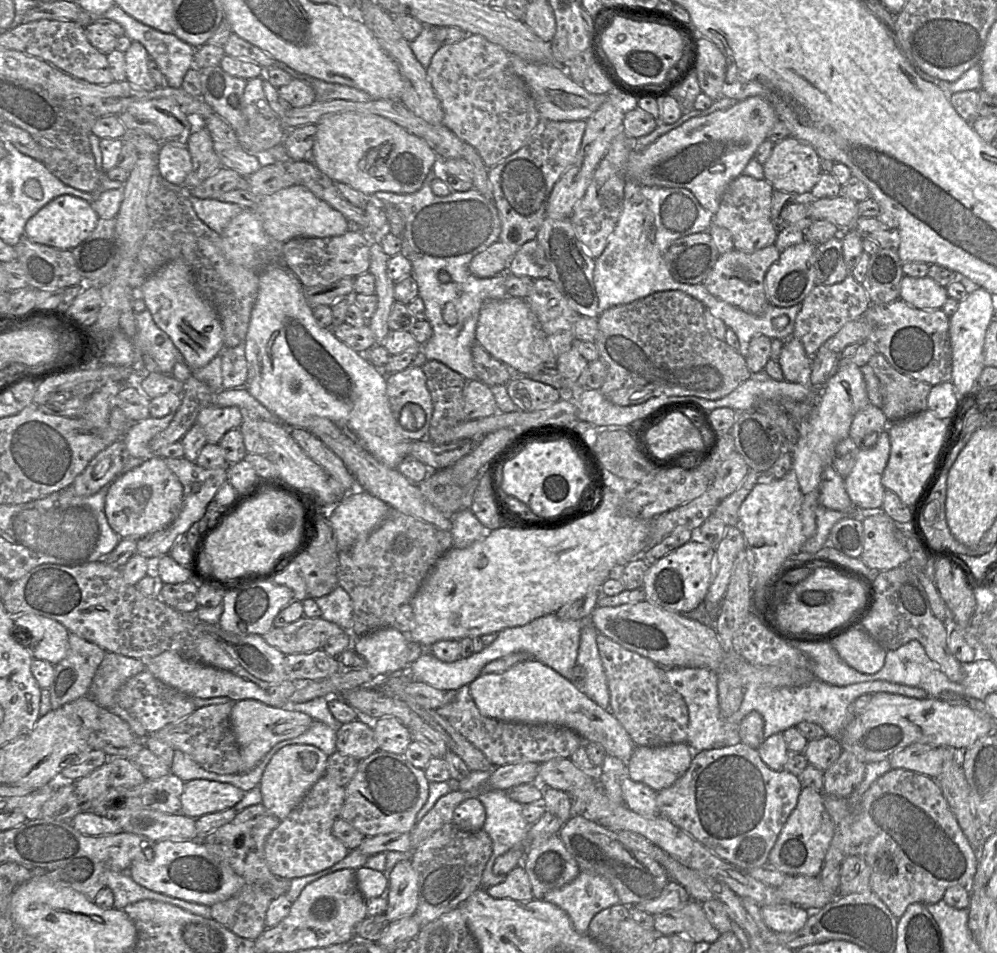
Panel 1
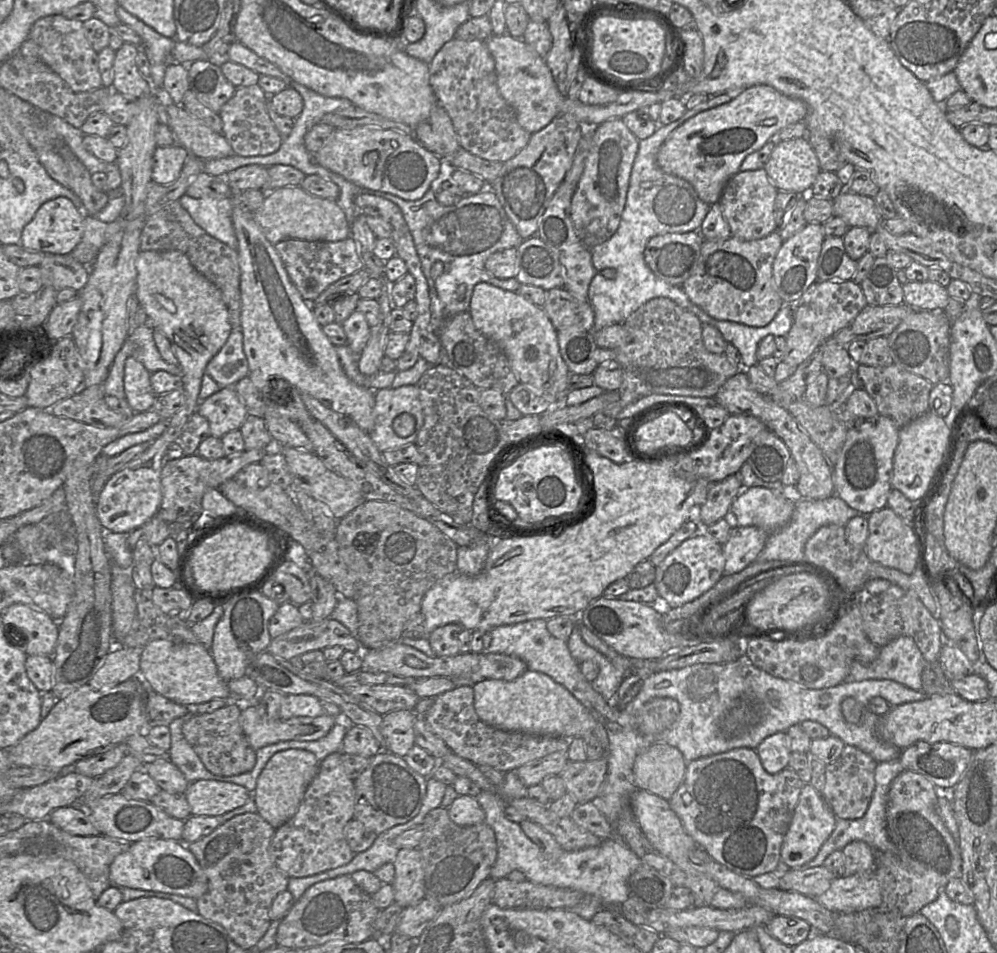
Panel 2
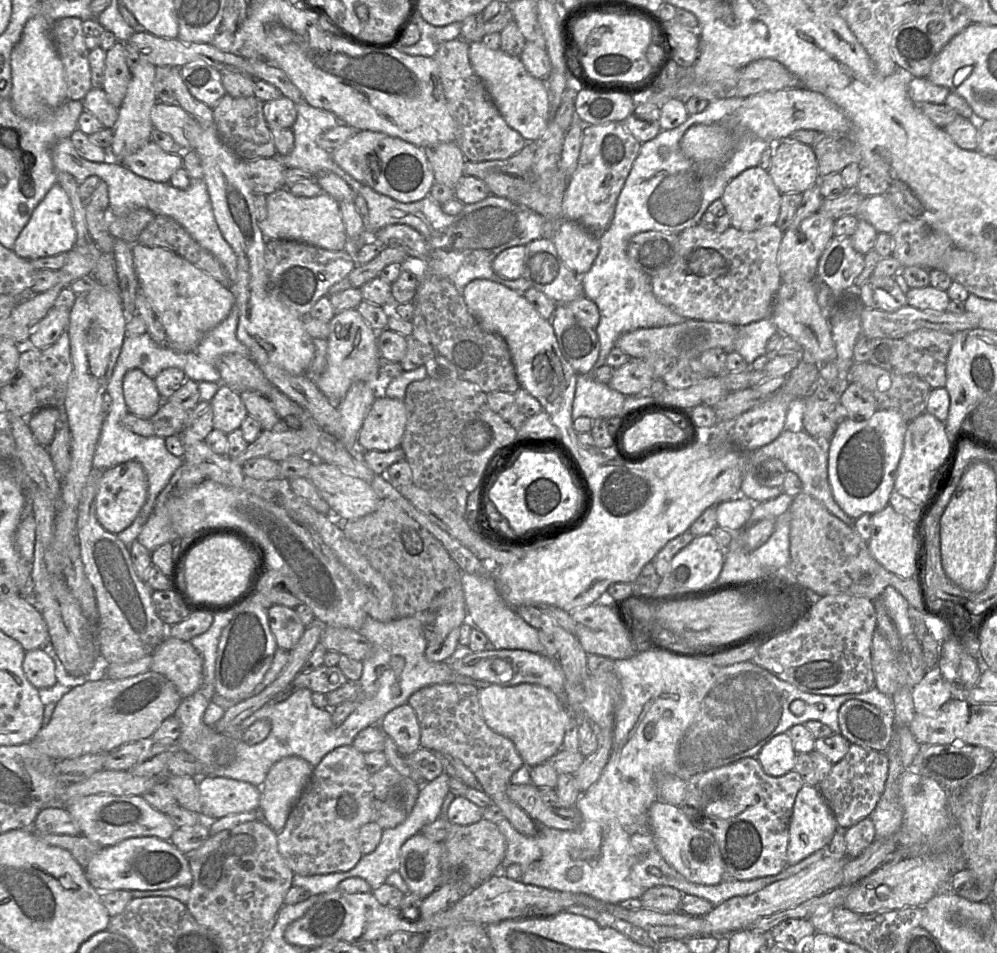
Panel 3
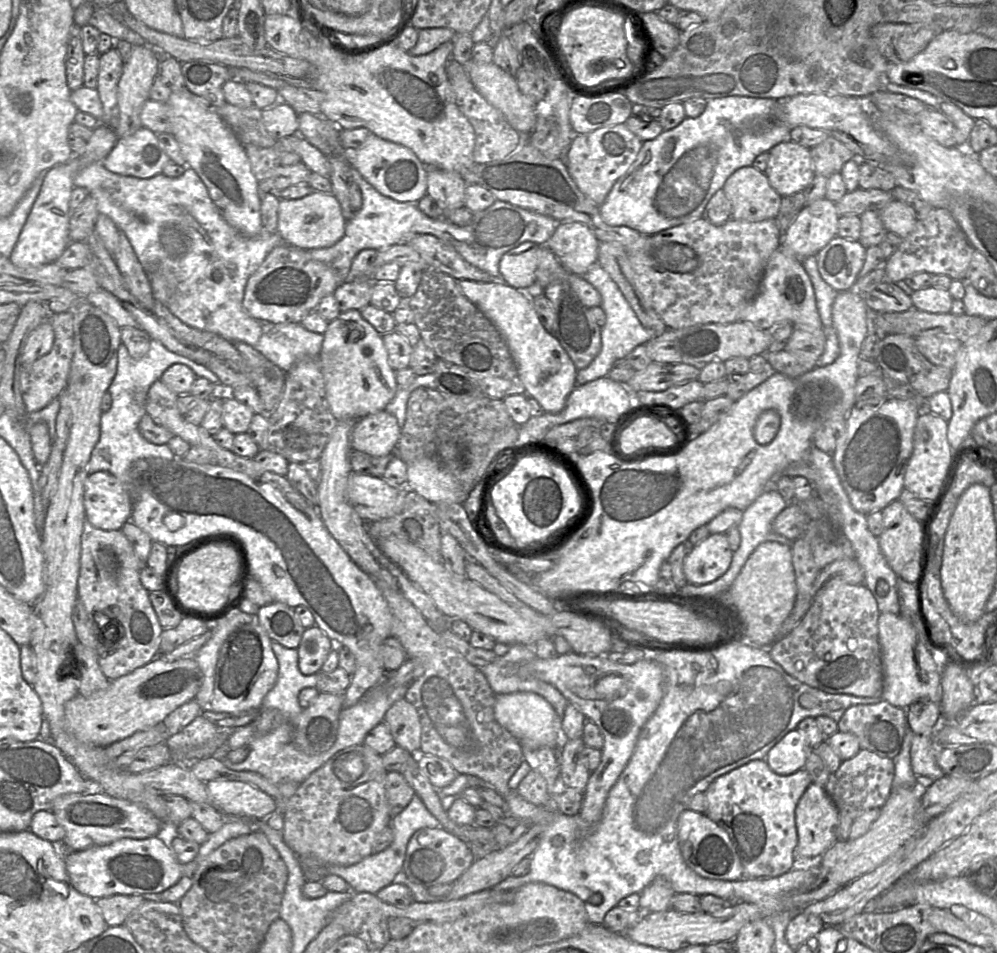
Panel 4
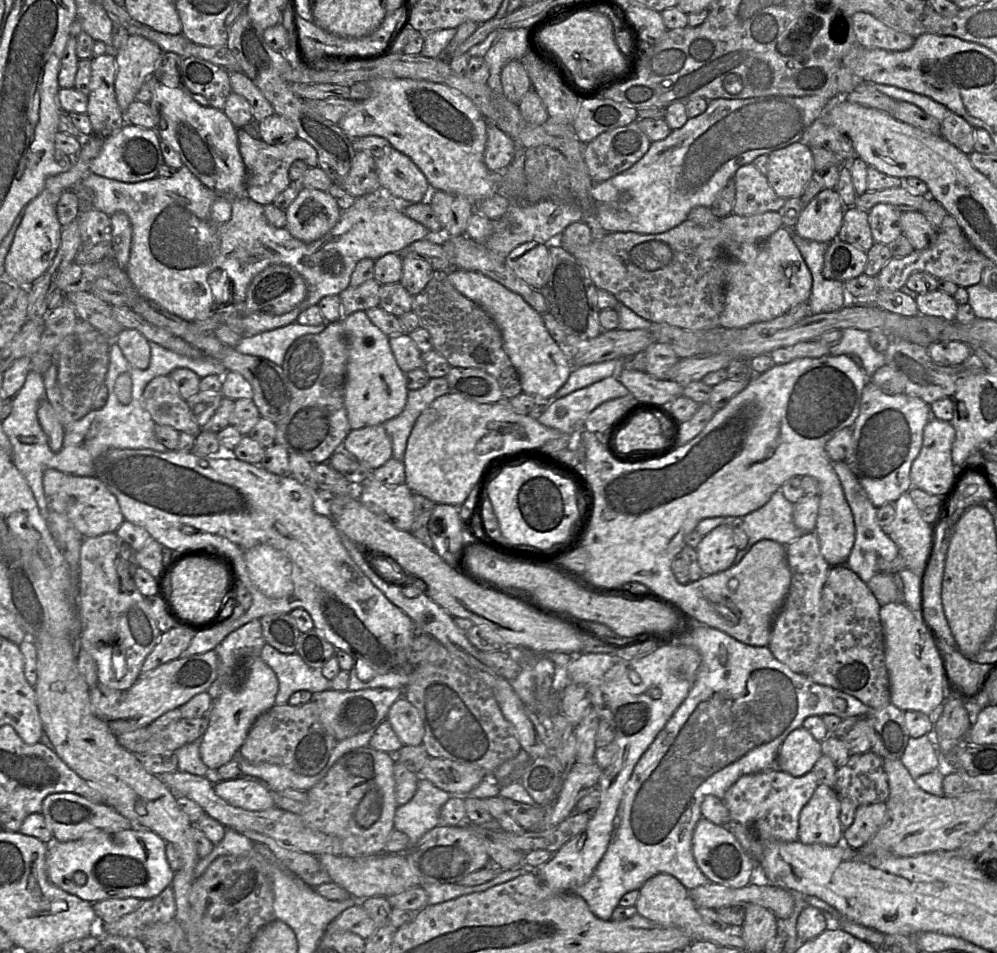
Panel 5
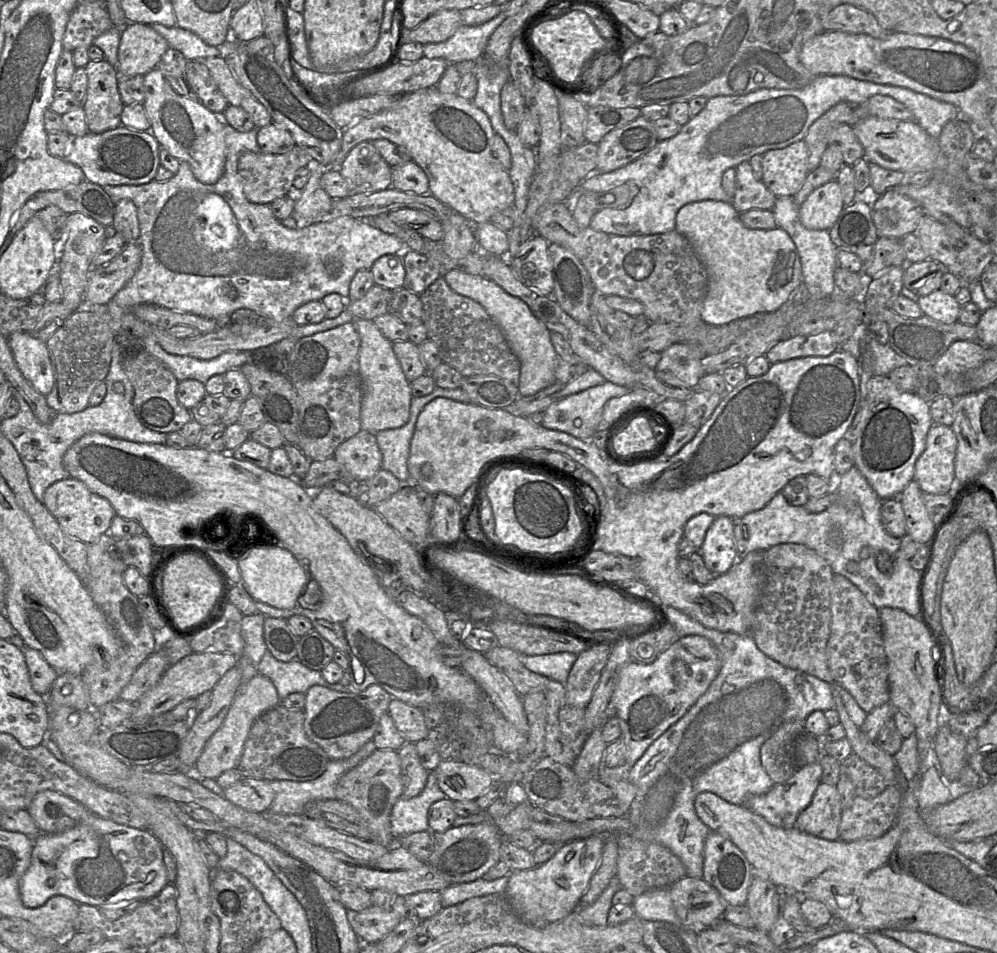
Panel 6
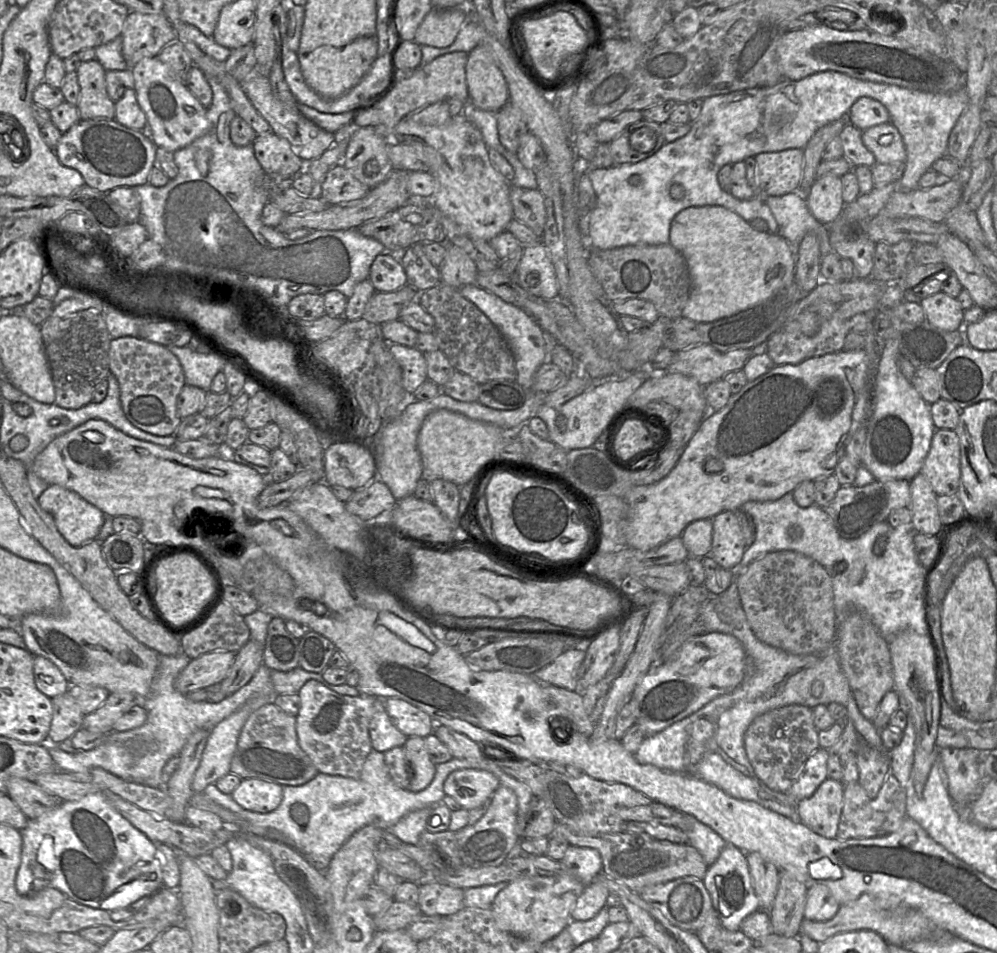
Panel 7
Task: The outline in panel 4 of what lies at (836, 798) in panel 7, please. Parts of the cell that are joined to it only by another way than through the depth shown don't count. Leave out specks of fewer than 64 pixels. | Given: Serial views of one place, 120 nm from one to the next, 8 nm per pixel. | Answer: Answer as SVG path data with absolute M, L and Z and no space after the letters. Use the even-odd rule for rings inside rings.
M813 782L798 801L795 811L797 846L795 848L795 869L811 869L816 860L837 841L839 811L823 787Z

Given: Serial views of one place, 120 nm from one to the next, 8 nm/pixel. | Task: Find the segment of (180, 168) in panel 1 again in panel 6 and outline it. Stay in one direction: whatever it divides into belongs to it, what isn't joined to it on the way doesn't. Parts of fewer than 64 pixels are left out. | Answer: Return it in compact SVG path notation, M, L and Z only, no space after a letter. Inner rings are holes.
M123 125L94 134L72 137L65 159L77 165L85 179L101 187L106 185L141 185L154 180L160 166L160 145L151 131L137 131Z

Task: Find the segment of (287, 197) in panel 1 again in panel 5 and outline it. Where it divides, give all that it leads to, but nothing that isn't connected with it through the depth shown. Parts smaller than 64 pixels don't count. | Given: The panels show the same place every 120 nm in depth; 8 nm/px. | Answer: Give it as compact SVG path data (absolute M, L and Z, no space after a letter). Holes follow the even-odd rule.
M299 187L297 197L285 212L285 228L294 238L310 243L333 229L342 210L327 191Z

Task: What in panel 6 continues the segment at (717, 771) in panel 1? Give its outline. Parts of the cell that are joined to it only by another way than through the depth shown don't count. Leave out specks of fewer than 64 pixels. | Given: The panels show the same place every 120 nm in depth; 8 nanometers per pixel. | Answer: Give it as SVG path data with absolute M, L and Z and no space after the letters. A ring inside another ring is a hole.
M819 761L809 763L798 767L787 781L774 784L768 792L748 798L744 805L774 826L795 827L798 815L810 804L821 782L822 767Z

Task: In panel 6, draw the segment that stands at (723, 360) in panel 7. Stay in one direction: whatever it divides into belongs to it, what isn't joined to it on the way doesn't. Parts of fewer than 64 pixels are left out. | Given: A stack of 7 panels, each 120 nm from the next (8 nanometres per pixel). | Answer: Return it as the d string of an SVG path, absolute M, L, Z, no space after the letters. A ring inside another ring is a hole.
M673 344L661 352L661 359L655 368L656 376L672 386L698 388L698 382L705 374L702 366L705 356L698 344Z

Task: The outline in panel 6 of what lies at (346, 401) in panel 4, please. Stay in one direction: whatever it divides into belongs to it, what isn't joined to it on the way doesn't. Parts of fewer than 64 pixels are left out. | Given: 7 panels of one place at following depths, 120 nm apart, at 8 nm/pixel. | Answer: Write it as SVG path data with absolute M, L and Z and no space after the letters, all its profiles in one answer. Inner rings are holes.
M354 319L353 322L361 341L358 355L363 389L361 428L370 433L399 428L409 420L412 394L410 384L393 351L392 342L382 334L372 320Z

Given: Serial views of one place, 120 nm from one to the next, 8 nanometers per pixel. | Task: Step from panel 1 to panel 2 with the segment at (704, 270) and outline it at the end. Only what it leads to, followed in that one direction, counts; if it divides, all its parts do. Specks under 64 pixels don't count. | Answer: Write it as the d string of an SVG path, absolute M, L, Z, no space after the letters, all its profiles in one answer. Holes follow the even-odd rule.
M699 231L656 235L646 244L644 260L656 277L681 287L691 274L703 241Z

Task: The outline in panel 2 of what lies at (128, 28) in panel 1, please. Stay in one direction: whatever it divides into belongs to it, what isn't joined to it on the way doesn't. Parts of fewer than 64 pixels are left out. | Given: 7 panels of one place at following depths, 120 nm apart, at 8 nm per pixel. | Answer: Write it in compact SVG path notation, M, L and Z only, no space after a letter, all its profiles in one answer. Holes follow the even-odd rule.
M121 5L117 6L116 13L121 23L132 28L141 37L142 49L150 63L150 83L155 91L161 91L167 66L176 63L171 62L171 51L177 40L159 34Z

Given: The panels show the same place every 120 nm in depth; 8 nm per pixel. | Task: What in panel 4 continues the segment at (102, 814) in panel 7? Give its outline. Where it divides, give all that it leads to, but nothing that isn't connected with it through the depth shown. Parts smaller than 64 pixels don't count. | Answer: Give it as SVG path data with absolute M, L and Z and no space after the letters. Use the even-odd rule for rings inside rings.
M163 824L157 836L146 839L123 838L107 845L85 850L69 851L64 855L66 871L73 887L94 900L115 894L153 894L173 886L184 874L181 865L170 848L175 828Z

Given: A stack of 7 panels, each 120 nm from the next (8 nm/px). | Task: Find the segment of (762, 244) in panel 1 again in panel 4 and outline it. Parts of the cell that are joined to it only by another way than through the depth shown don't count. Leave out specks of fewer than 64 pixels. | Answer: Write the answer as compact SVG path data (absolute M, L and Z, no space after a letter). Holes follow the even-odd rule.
M752 165L732 173L723 191L732 204L735 220L759 222L775 219L780 210L782 196L770 185L766 174Z

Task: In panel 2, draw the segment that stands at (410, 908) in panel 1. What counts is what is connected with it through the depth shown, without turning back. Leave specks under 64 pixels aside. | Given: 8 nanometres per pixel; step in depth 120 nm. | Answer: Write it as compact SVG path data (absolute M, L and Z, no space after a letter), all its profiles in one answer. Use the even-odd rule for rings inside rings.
M401 848L393 862L395 867L394 902L402 908L418 904L425 898L422 856L418 849Z

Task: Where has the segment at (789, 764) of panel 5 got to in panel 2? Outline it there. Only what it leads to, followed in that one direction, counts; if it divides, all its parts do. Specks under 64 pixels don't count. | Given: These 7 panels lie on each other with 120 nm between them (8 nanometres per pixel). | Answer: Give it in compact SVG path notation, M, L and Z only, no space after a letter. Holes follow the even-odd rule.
M777 732L765 738L756 748L764 769L775 774L789 767L791 750L786 732Z

